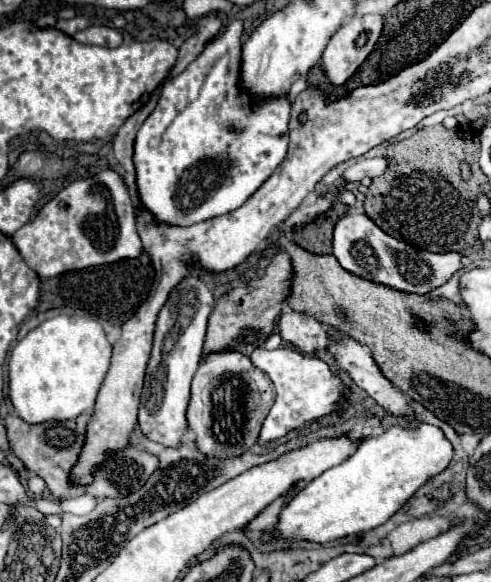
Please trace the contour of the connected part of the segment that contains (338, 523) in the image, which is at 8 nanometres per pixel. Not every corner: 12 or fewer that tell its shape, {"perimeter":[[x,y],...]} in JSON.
{"perimeter":[[394,425],[310,481],[276,535],[328,543],[386,523],[454,447]]}

